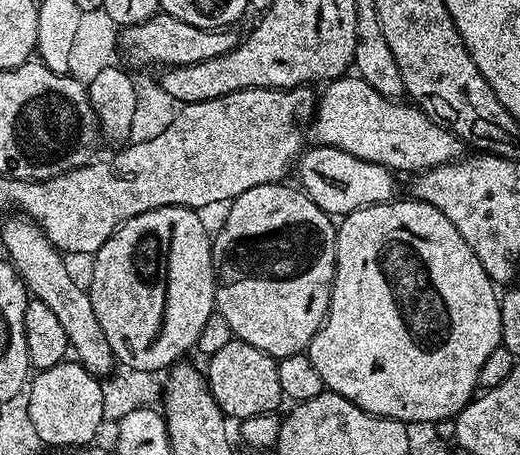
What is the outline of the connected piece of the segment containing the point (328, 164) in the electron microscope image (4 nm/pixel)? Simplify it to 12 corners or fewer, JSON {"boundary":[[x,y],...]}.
{"boundary":[[327,144],[296,161],[297,183],[341,218],[395,199],[395,173]]}

